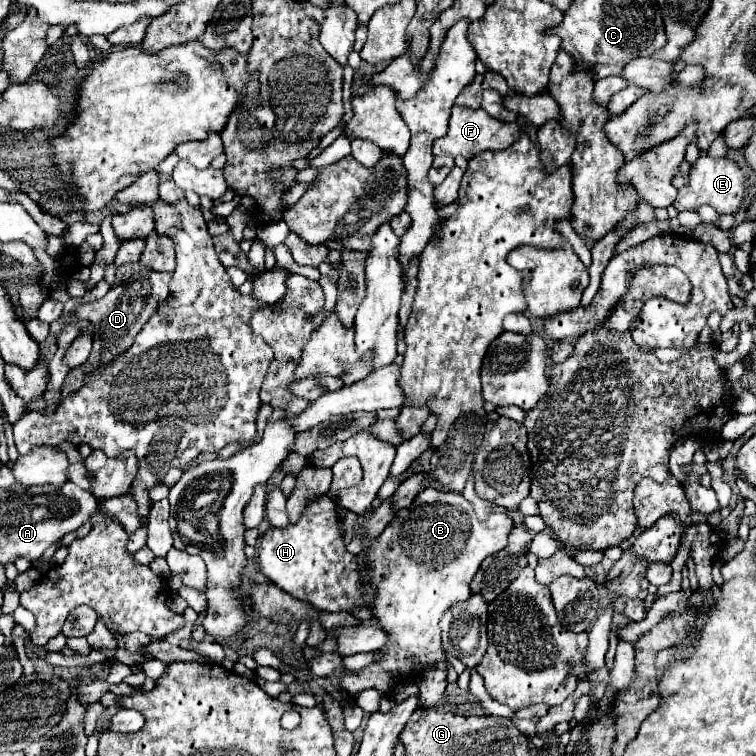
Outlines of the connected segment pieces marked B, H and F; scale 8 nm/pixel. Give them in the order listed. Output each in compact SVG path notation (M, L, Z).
M436 491L436 499L426 501L426 495L416 497L412 507L404 507L396 513L396 517L388 523L382 535L372 541L366 549L366 561L372 563L370 583L376 589L374 611L378 617L378 627L390 633L388 647L382 647L382 659L356 671L356 673L342 673L340 687L352 695L364 689L378 689L380 693L390 693L400 681L418 675L422 669L428 667L444 667L444 651L440 645L440 617L444 611L470 597L470 581L474 579L480 563L500 551L506 545L506 537L514 527L514 521L506 513L492 513L488 519L478 521L474 507L470 501L464 499L462 493L454 491Z
M355 457L340 459L332 467L332 473L334 473L334 481L332 481L330 491L320 495L318 499L310 501L304 507L298 523L282 527L282 529L272 527L272 529L266 531L266 535L260 543L260 549L258 549L258 569L268 581L278 585L280 589L292 589L294 591L292 595L296 599L304 599L304 601L308 601L316 607L328 607L330 613L338 613L338 611L352 613L354 609L368 605L368 601L366 601L364 581L360 577L362 575L362 565L360 565L360 559L346 549L346 541L344 541L344 535L340 531L340 517L338 517L338 511L336 511L338 503L334 499L336 499L338 491L358 484L362 480L363 473L360 462Z
M452 107L448 135L444 135L444 139L436 139L432 153L434 155L450 155L450 157L462 155L464 159L472 159L474 155L488 151L488 149L490 151L508 149L520 135L520 129L522 129L522 123L504 123L504 121L492 119L484 109L472 111L472 109L464 109L464 107Z

